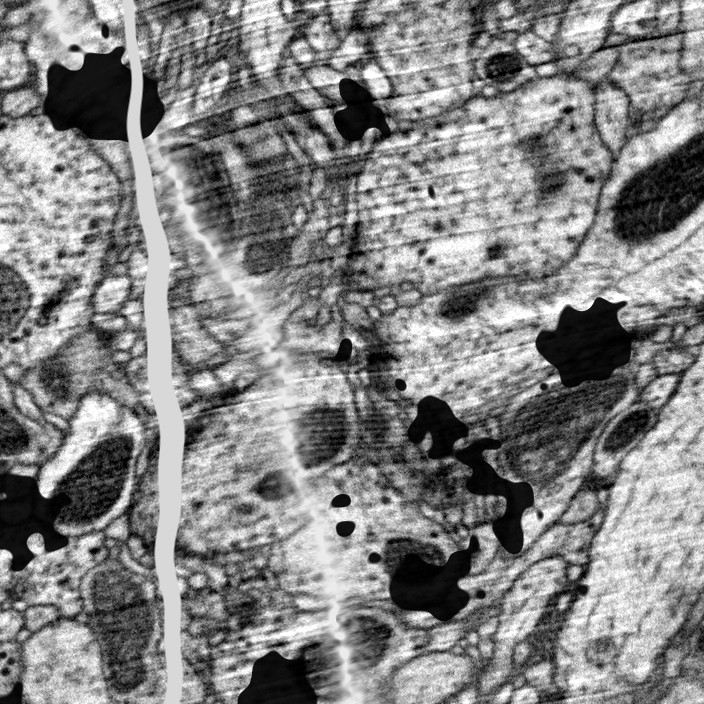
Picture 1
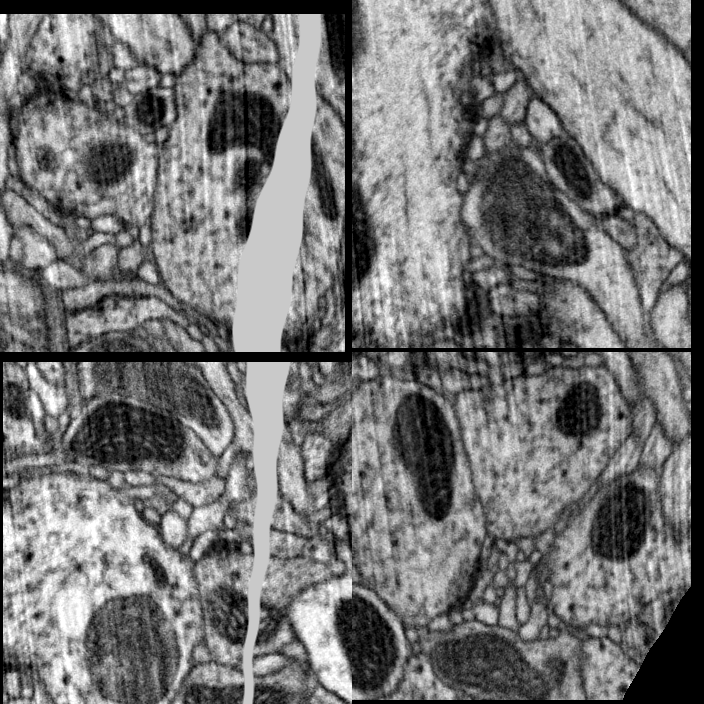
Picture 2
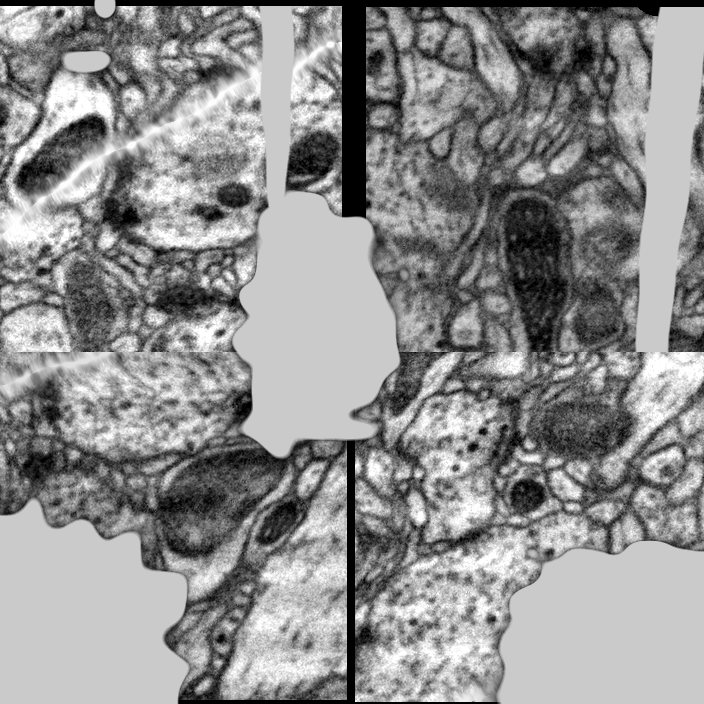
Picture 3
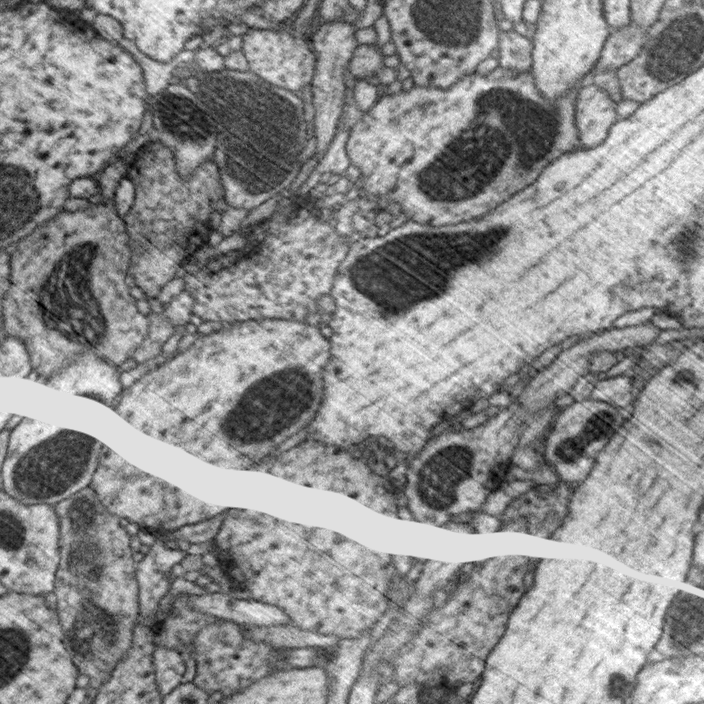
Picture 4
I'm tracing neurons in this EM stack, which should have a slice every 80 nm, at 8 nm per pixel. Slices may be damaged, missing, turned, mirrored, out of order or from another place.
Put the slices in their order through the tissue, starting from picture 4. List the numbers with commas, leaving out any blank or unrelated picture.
4, 2, 1, 3

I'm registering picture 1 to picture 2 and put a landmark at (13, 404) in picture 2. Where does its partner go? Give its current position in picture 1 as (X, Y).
(168, 73)

